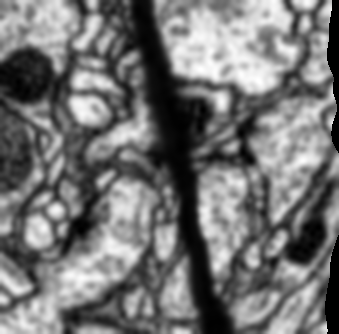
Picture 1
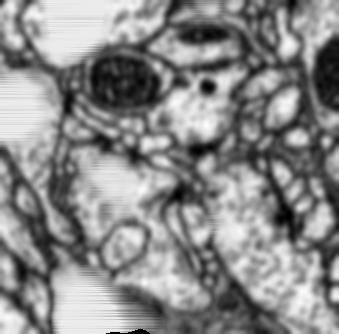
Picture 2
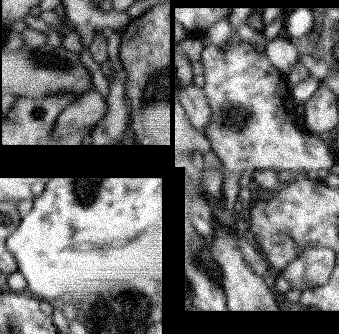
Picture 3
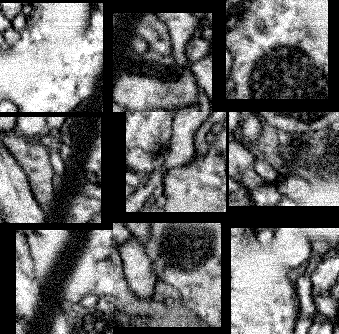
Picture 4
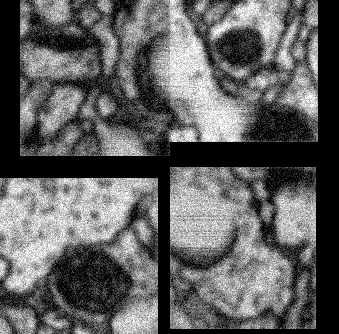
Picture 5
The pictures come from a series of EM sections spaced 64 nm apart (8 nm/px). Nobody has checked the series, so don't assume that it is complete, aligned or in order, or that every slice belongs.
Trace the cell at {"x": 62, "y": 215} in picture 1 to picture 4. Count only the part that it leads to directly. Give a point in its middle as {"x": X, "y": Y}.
{"x": 268, "y": 197}

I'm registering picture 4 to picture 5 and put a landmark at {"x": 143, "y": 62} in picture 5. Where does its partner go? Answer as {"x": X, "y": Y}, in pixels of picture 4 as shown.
{"x": 258, "y": 73}

